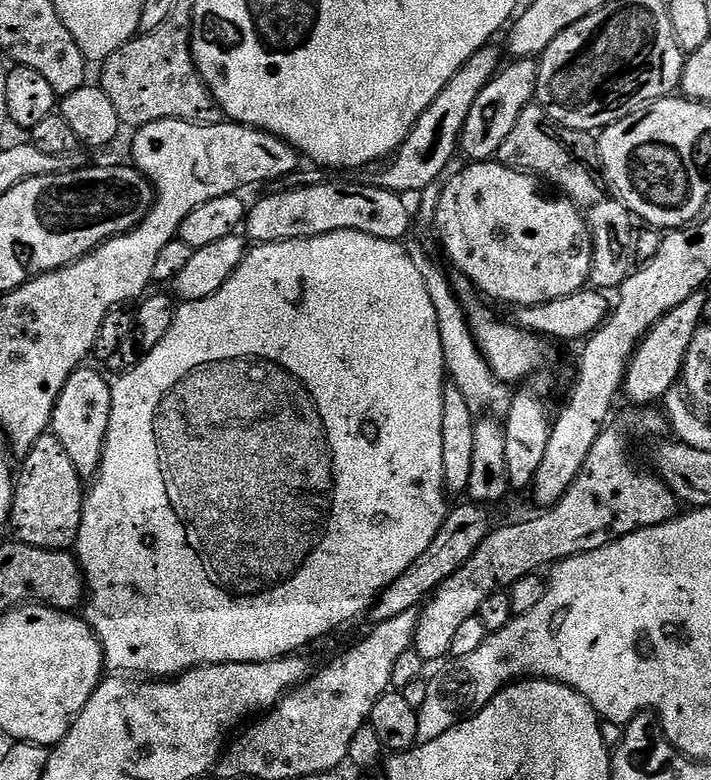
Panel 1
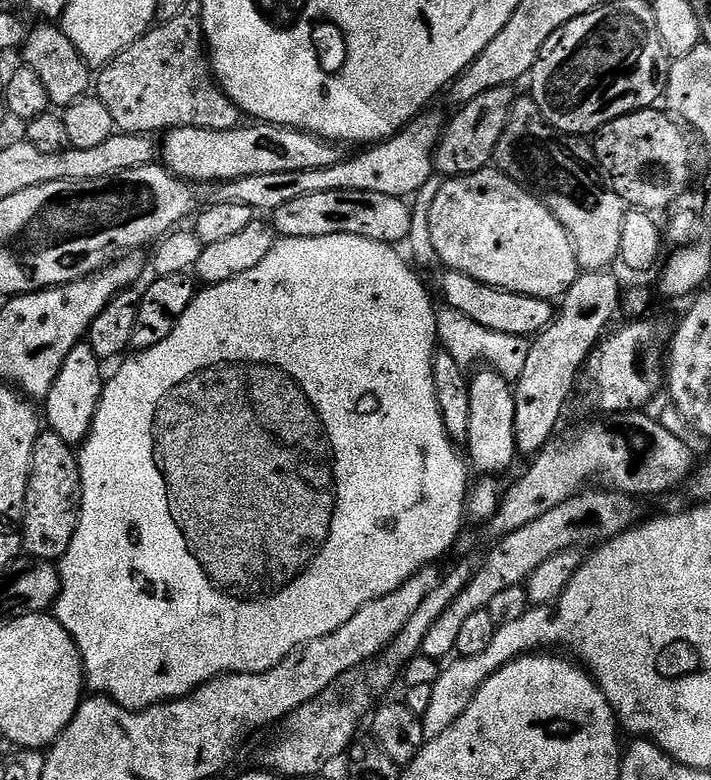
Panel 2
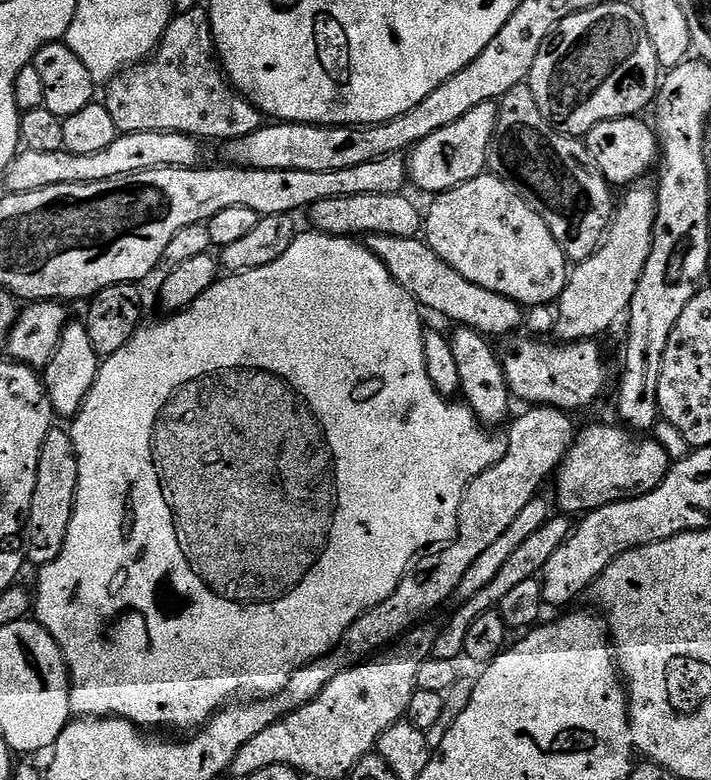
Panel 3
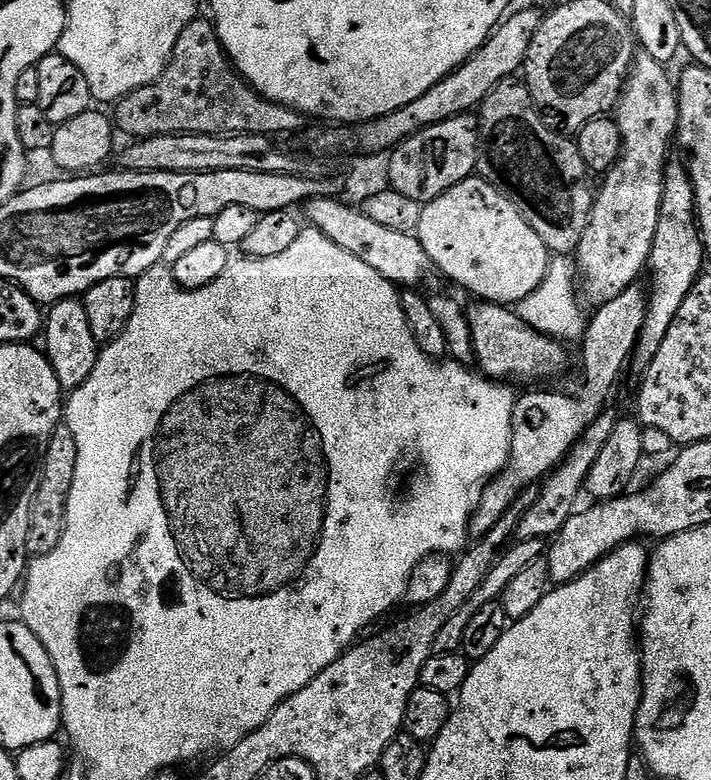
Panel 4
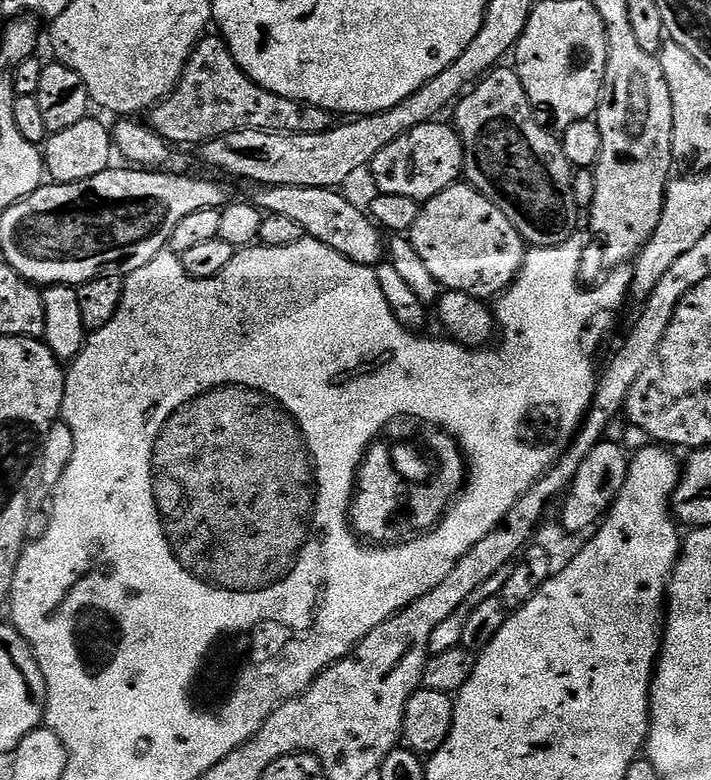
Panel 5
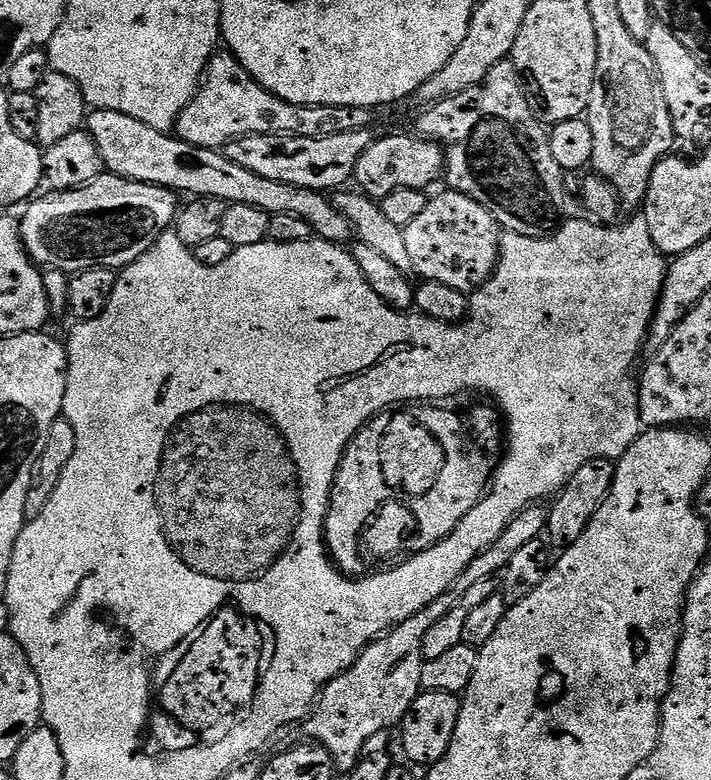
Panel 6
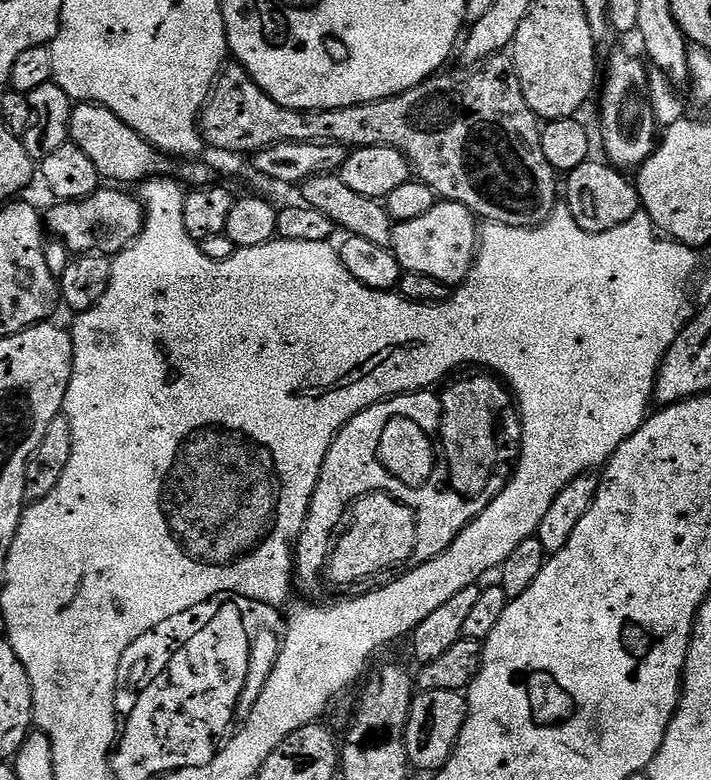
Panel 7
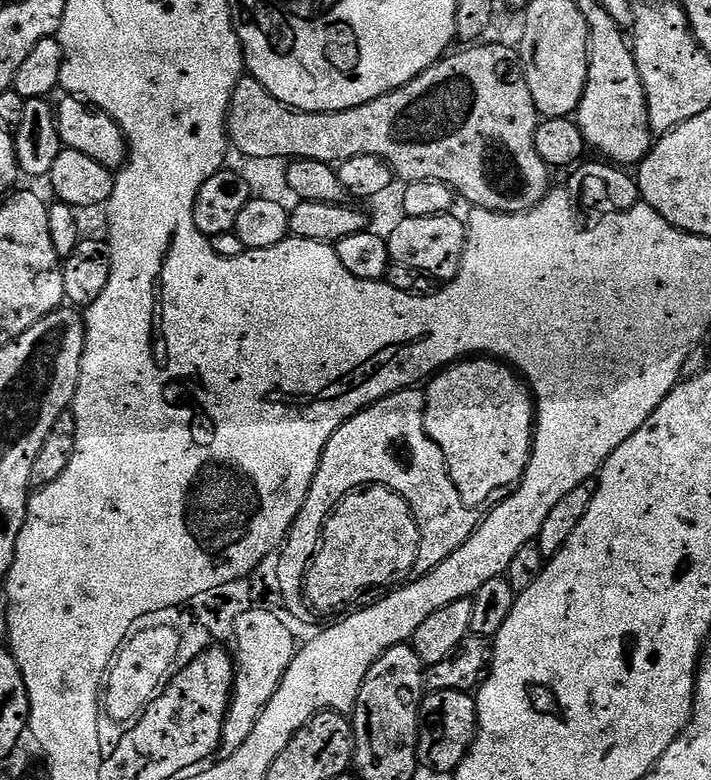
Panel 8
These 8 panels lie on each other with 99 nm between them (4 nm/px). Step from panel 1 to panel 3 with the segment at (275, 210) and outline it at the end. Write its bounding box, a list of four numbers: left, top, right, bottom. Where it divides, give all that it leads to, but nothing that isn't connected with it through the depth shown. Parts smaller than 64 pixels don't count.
[306,194,422,238]

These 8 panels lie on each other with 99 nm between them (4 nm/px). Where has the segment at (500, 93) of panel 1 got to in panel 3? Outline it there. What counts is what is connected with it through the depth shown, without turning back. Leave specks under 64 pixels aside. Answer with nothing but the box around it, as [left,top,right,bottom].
[407,100,499,194]

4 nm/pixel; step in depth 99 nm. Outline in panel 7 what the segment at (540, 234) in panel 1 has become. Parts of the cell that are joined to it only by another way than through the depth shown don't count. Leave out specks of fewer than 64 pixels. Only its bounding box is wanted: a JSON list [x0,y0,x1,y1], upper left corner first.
[391,200,480,286]

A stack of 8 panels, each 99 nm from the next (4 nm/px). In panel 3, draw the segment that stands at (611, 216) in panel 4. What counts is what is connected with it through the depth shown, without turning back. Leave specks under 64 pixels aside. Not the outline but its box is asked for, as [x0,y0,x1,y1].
[555,182,656,341]

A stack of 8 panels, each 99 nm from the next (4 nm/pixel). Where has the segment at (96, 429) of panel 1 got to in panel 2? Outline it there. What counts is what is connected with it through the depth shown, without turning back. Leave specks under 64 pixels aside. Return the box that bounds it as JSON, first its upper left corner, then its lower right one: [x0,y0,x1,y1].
[42,342,106,446]

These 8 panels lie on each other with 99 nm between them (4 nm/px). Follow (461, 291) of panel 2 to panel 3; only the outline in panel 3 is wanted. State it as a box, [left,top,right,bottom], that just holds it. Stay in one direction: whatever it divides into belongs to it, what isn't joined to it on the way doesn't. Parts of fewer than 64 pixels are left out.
[366,235,526,338]

